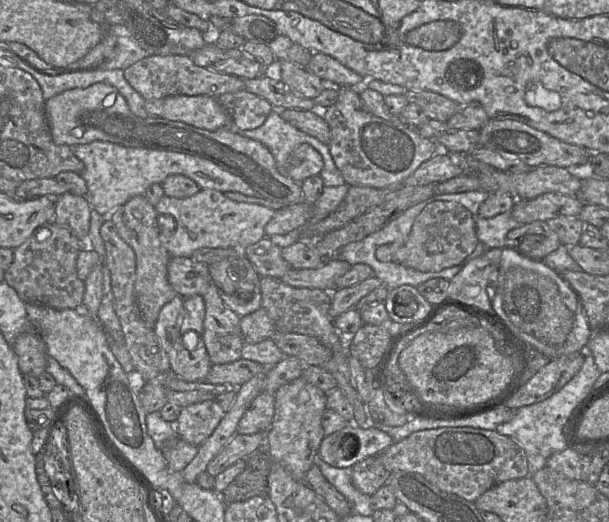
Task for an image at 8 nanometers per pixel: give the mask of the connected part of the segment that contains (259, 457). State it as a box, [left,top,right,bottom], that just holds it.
[220,452,273,504]

